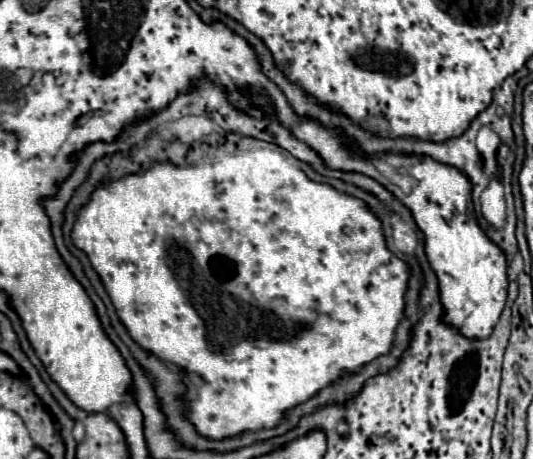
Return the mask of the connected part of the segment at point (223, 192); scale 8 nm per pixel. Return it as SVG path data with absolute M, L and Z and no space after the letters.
M253 139L247 149L227 153L217 163L199 161L181 167L155 161L143 173L133 173L121 179L107 179L91 193L87 205L79 209L71 239L73 245L89 257L93 269L101 277L101 283L115 305L117 317L129 331L131 339L145 351L159 357L163 363L181 367L181 371L185 373L183 383L187 387L185 397L181 397L187 407L185 419L193 423L195 431L201 437L215 441L239 437L245 431L277 427L283 421L285 411L309 401L321 389L339 381L343 375L359 373L359 369L369 361L387 355L395 345L395 329L405 317L405 293L411 273L407 263L387 249L383 225L367 207L367 203L363 199L337 191L329 183L311 181L299 167L297 159L287 155L279 145L267 141Z

